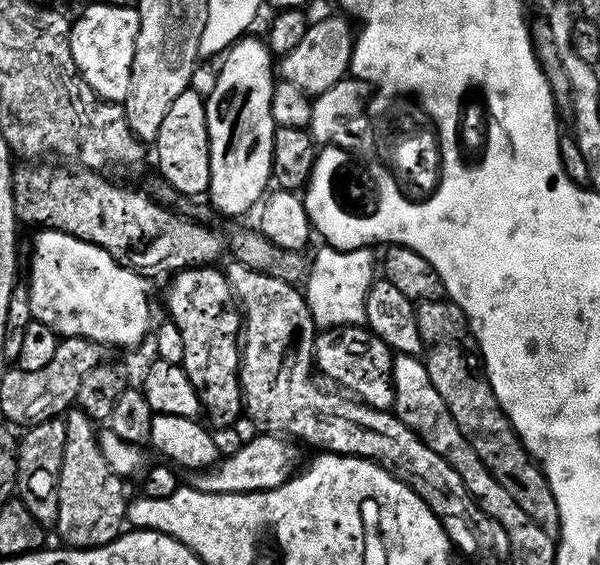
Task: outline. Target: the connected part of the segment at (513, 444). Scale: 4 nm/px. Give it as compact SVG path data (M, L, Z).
M441 299L419 302L416 305L416 318L424 340L428 374L438 395L442 395L448 404L448 410L454 415L462 435L466 435L474 451L478 451L482 463L486 463L494 479L498 479L498 483L502 483L502 487L514 495L518 507L522 507L522 511L526 511L526 515L530 515L530 519L534 519L542 531L559 534L558 499L554 499L554 491L544 470L528 454L528 449L494 395L468 316L457 307L455 301Z

